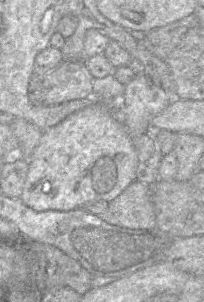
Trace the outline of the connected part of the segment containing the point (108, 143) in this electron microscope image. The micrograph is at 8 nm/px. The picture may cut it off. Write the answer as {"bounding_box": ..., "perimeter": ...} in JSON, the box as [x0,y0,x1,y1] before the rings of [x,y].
{"bounding_box":[19,100,138,212],"perimeter":[[[98,100],[70,114],[57,125],[43,130],[38,145],[28,158],[28,173],[19,197],[26,206],[37,212],[70,211],[99,200],[110,202],[136,180],[138,156],[133,137],[115,117],[112,103],[119,102]]]}

